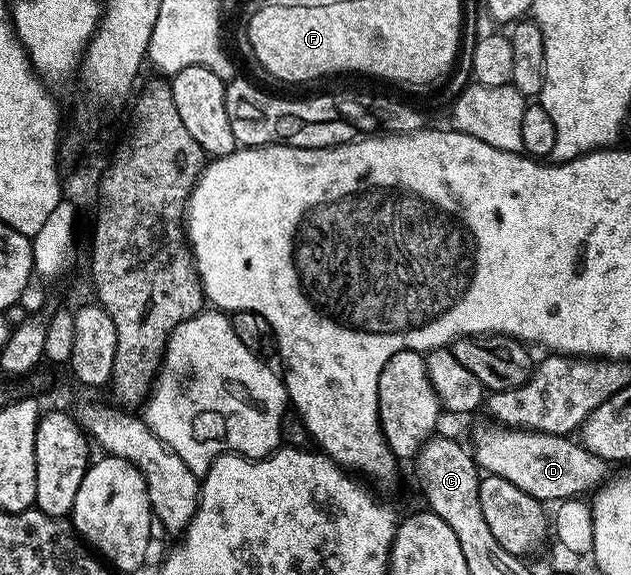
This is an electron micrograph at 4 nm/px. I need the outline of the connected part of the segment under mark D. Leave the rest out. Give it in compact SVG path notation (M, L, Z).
M483 423L473 431L471 454L478 468L486 474L504 477L511 484L519 485L519 489L523 489L523 493L531 493L531 497L542 501L585 497L596 492L608 478L608 460L591 453L584 444L570 436L489 423Z

